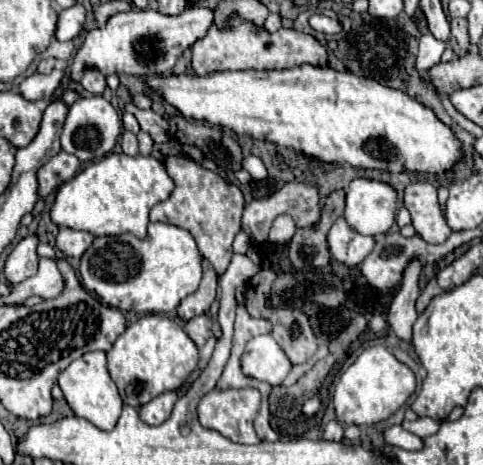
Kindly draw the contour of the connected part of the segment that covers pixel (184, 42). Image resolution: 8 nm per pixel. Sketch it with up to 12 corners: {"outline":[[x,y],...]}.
{"outline":[[214,9],[116,13],[86,35],[72,79],[170,75]]}

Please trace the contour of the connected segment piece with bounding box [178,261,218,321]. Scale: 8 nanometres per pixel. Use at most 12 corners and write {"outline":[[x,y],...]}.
{"outline":[[202,261],[204,277],[178,307],[178,317],[188,321],[204,315],[216,299],[218,275]]}

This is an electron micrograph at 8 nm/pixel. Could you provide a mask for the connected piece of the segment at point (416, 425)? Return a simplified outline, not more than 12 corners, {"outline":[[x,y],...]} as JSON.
{"outline":[[430,417],[404,421],[402,427],[410,433],[430,437],[440,429]]}

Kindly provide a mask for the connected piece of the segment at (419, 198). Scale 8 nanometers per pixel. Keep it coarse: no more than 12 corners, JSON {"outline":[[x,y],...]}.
{"outline":[[424,181],[404,189],[404,207],[428,243],[444,243],[448,227],[436,187]]}

